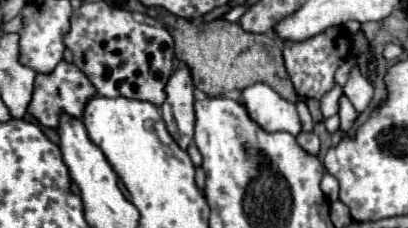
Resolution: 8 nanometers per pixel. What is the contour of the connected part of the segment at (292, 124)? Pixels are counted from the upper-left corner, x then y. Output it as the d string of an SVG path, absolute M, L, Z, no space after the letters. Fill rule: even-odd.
M252 84L240 92L240 102L248 110L248 116L268 132L298 134L300 118L296 106L284 100L268 84Z

